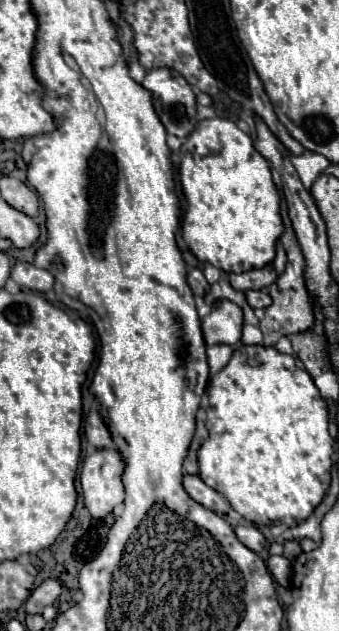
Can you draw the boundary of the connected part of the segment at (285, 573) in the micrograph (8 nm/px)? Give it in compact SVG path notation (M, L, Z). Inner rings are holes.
M269 557L267 567L271 571L271 575L275 577L275 581L283 587L289 587L289 579L291 579L291 563L285 557Z

